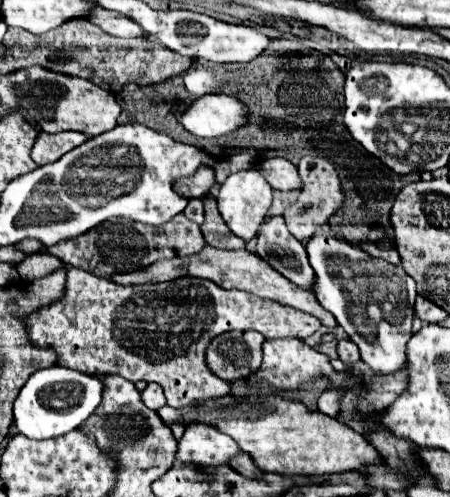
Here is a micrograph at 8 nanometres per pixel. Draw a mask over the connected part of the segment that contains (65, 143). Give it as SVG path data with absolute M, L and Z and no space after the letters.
M40 132L34 146L32 146L32 160L38 166L52 164L86 140L88 140L88 136L80 134L80 132L60 132L60 134Z

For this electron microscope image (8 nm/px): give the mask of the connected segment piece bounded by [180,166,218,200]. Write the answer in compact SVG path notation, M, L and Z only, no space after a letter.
M200 168L192 178L186 178L180 182L184 188L190 188L190 196L192 198L204 198L204 194L210 194L210 190L216 184L216 176L214 176L214 170L212 168Z

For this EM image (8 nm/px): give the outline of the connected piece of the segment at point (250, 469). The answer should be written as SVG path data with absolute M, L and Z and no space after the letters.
M240 454L236 458L232 458L232 462L228 462L228 466L232 466L236 472L244 474L246 478L260 478L262 470L252 462L252 458L248 458L248 454Z

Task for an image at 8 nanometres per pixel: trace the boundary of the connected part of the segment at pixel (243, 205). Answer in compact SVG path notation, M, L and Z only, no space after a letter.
M254 169L242 170L229 175L224 184L218 190L218 210L228 224L228 228L240 236L242 240L250 240L258 228L266 222L268 210L272 204L272 187L266 182L262 175Z

